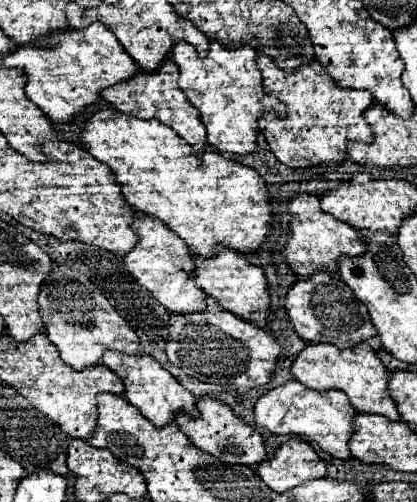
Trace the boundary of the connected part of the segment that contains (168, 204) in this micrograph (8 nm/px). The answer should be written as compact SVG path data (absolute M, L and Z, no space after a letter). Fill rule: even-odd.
M110 107L98 109L90 115L80 133L80 141L92 157L96 157L112 169L118 185L122 187L124 199L132 209L142 211L144 215L152 215L166 223L166 227L172 229L178 237L182 237L186 245L192 247L196 253L210 257L214 253L214 245L222 243L246 255L254 253L266 239L272 211L268 207L266 183L254 169L244 167L238 161L228 159L216 151L202 151L196 155L190 149L190 145L186 145L186 141L178 137L178 133L174 133L160 121L142 121L124 113L120 113L118 117L118 111Z

